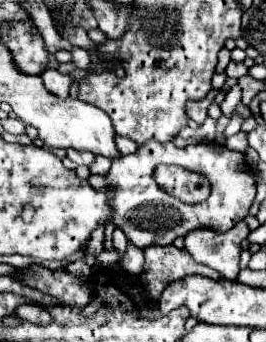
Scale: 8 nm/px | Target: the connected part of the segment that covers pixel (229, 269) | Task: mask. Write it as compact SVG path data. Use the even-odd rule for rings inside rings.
M238 222L234 228L220 234L210 230L192 230L184 238L184 248L196 262L218 270L228 280L236 280L240 272L240 244L248 234L250 230L246 222Z

